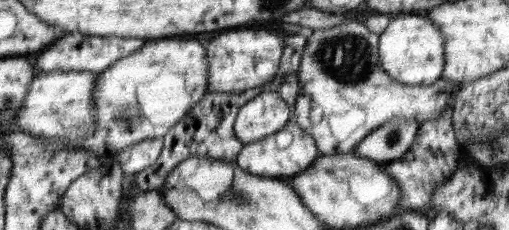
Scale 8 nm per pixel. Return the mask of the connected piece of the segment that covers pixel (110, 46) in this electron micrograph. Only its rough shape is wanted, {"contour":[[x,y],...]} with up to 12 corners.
{"contour":[[67,32],[34,54],[39,72],[100,74],[144,39]]}

